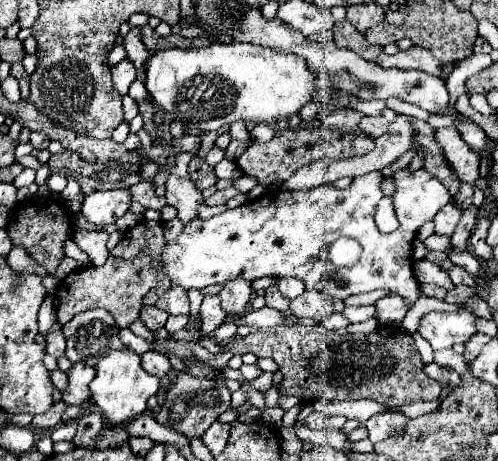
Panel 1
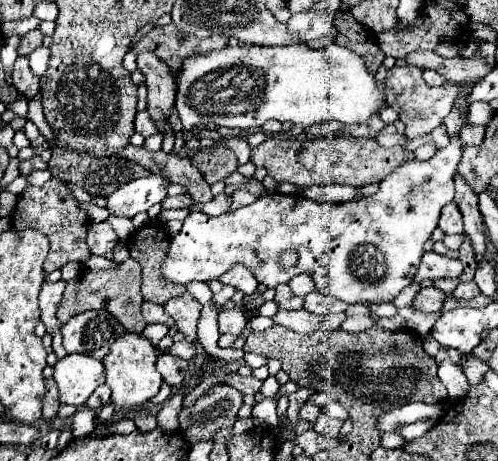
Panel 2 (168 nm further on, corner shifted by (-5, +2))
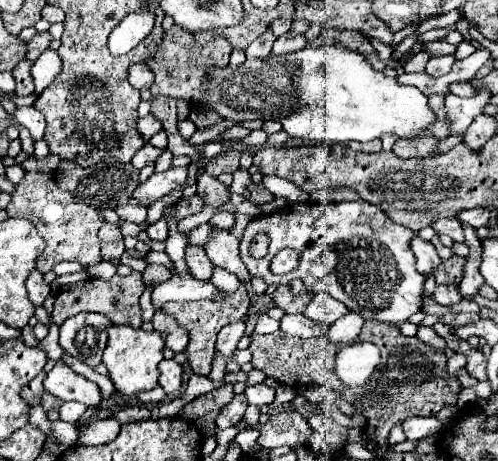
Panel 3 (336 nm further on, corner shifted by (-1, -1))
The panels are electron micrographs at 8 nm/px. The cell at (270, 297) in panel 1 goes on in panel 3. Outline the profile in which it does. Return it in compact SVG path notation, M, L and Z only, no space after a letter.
M279 285L273 299L275 299L275 305L281 307L285 313L303 313L311 301L311 293L305 291L305 293L295 295L291 291L291 285Z

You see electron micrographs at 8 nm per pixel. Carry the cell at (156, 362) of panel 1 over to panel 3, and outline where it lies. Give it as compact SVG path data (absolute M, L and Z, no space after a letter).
M171 359L171 361L161 361L159 369L161 369L159 385L163 387L163 391L165 391L165 393L177 391L177 389L181 387L181 373L183 373L181 365Z

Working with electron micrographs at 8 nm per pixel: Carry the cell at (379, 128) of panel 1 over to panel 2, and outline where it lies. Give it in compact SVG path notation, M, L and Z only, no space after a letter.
M395 120L393 124L385 124L385 128L375 136L375 140L379 144L383 144L385 148L391 148L391 146L397 146L397 144L405 144L405 136L403 136L403 128L405 124L401 120Z

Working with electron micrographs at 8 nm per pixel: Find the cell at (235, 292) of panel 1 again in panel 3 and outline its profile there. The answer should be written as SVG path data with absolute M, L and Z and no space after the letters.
M217 229L211 239L205 243L205 253L209 261L217 267L227 269L229 273L235 273L239 281L249 281L251 275L245 269L241 257L239 257L239 239L231 235L227 229Z

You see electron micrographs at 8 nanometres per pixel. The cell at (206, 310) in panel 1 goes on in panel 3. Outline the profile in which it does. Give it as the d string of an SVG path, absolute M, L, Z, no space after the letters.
M231 323L225 329L221 329L221 333L217 335L217 351L225 357L226 369L228 373L240 371L240 365L233 360L233 355L237 351L237 343L239 339L245 335L245 323Z

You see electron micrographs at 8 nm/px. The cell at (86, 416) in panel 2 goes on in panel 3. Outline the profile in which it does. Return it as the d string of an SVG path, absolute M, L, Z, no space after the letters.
M63 403L61 405L61 409L59 409L59 417L63 419L63 421L69 421L69 423L75 423L83 413L85 413L85 405L81 405L81 403Z

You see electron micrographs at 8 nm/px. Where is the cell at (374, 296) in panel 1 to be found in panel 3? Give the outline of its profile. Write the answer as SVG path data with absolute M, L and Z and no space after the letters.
M417 235L411 239L411 251L417 257L417 271L423 273L423 275L429 275L429 269L433 269L433 265L441 263L435 247L429 241L423 241Z

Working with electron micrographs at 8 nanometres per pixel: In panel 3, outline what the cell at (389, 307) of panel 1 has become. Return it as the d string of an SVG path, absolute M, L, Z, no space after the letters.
M439 285L435 289L435 293L433 293L433 299L439 305L455 305L455 303L461 303L463 301L457 285Z

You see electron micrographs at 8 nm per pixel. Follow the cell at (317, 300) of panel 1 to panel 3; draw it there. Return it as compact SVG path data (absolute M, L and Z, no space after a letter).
M317 293L317 295L313 295L313 299L307 305L303 315L313 321L319 321L323 325L331 325L345 313L347 313L347 307L341 301L337 301L335 297L329 297L329 293Z

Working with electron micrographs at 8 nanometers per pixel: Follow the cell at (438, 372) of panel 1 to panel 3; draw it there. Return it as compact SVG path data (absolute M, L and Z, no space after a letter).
M421 325L421 327L417 329L417 339L421 339L421 341L427 343L427 345L433 345L435 349L441 349L441 351L447 347L447 343L443 341L443 337L439 337L433 327L423 327L423 325Z

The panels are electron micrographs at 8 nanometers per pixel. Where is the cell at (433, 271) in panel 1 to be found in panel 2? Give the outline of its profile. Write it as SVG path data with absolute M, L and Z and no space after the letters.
M471 280L471 282L461 282L457 288L455 288L455 292L453 292L453 296L457 298L457 300L471 300L471 298L475 298L479 294L479 288L477 288L477 284Z

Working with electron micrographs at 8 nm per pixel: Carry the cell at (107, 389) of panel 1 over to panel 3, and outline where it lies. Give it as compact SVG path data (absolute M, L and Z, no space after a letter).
M109 325L107 333L109 333L109 341L103 353L103 363L109 369L109 377L115 389L127 397L153 389L159 379L159 363L163 361L165 333L145 331L141 327L135 329L131 325Z

